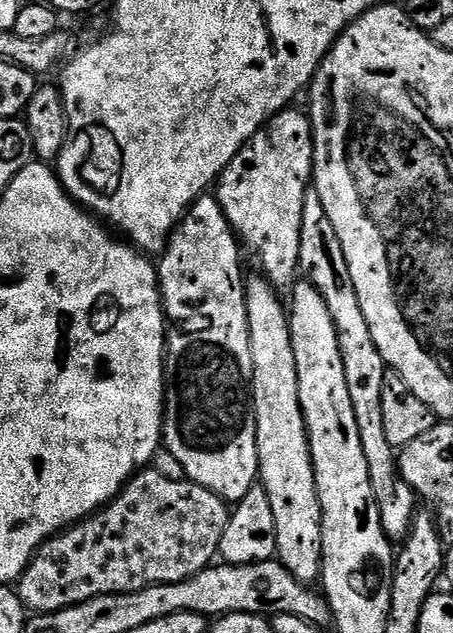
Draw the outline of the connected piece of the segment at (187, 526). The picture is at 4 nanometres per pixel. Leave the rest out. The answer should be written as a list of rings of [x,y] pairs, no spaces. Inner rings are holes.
[[[152,467],[143,468],[134,474],[127,481],[125,487],[116,494],[111,501],[102,508],[94,512],[91,517],[85,517],[83,521],[78,521],[70,528],[62,530],[60,533],[54,534],[49,541],[43,543],[34,554],[33,559],[28,563],[28,567],[22,573],[16,582],[16,592],[22,604],[26,606],[31,614],[55,613],[61,609],[67,609],[73,605],[84,603],[88,599],[96,599],[100,595],[116,595],[117,593],[131,593],[132,591],[140,591],[147,589],[153,585],[163,585],[164,583],[180,583],[184,579],[191,577],[193,573],[198,573],[201,569],[206,568],[218,557],[218,544],[222,538],[222,532],[228,520],[227,502],[218,498],[215,493],[208,491],[204,487],[200,487],[194,481],[189,479],[185,481],[177,481],[176,479],[164,479],[164,475],[160,475],[160,471],[156,471]]]

